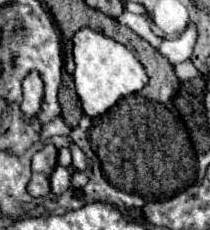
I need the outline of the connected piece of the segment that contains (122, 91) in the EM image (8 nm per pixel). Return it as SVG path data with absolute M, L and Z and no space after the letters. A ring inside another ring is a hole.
M92 28L78 30L72 40L74 40L74 62L76 62L76 72L74 72L76 92L80 96L84 114L88 114L90 118L102 116L120 98L130 96L146 86L148 76L146 76L144 66L120 42L116 42Z

